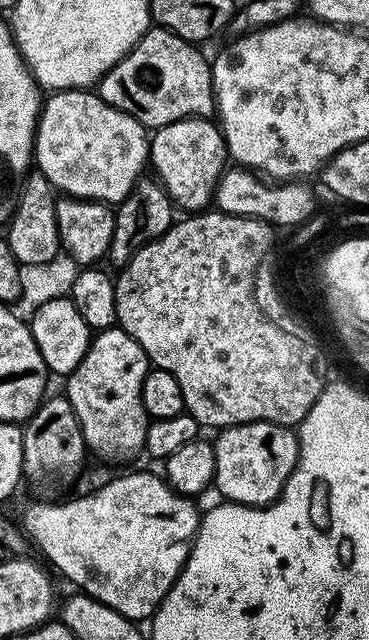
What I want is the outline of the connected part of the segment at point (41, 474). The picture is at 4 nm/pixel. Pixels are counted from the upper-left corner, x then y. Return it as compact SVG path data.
M46 395L28 420L23 431L23 476L28 480L73 480L85 464L87 449L79 426L79 418L68 395Z

